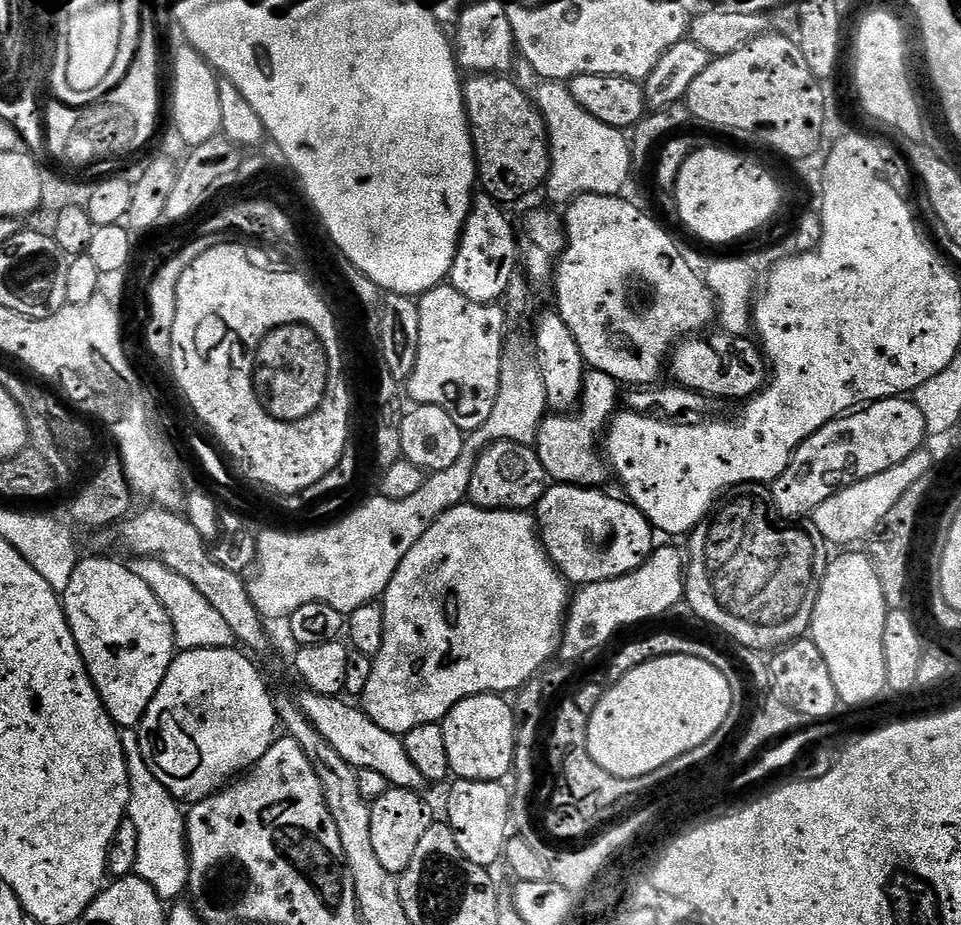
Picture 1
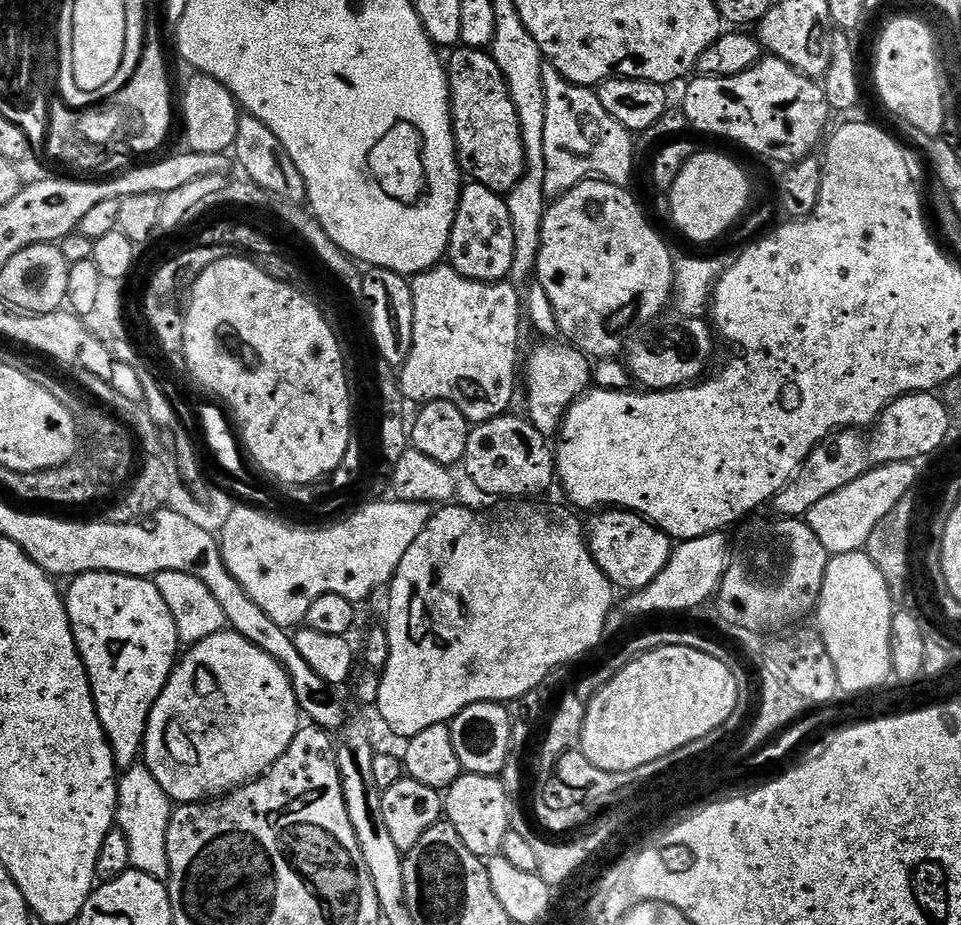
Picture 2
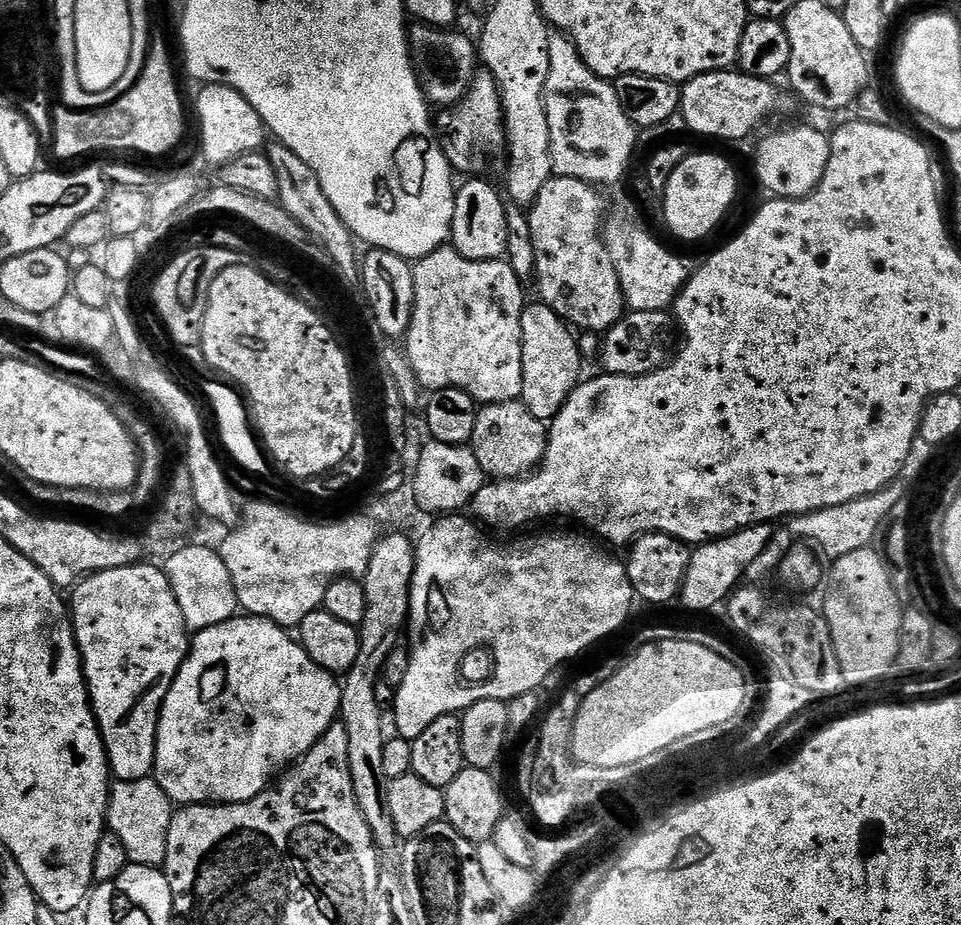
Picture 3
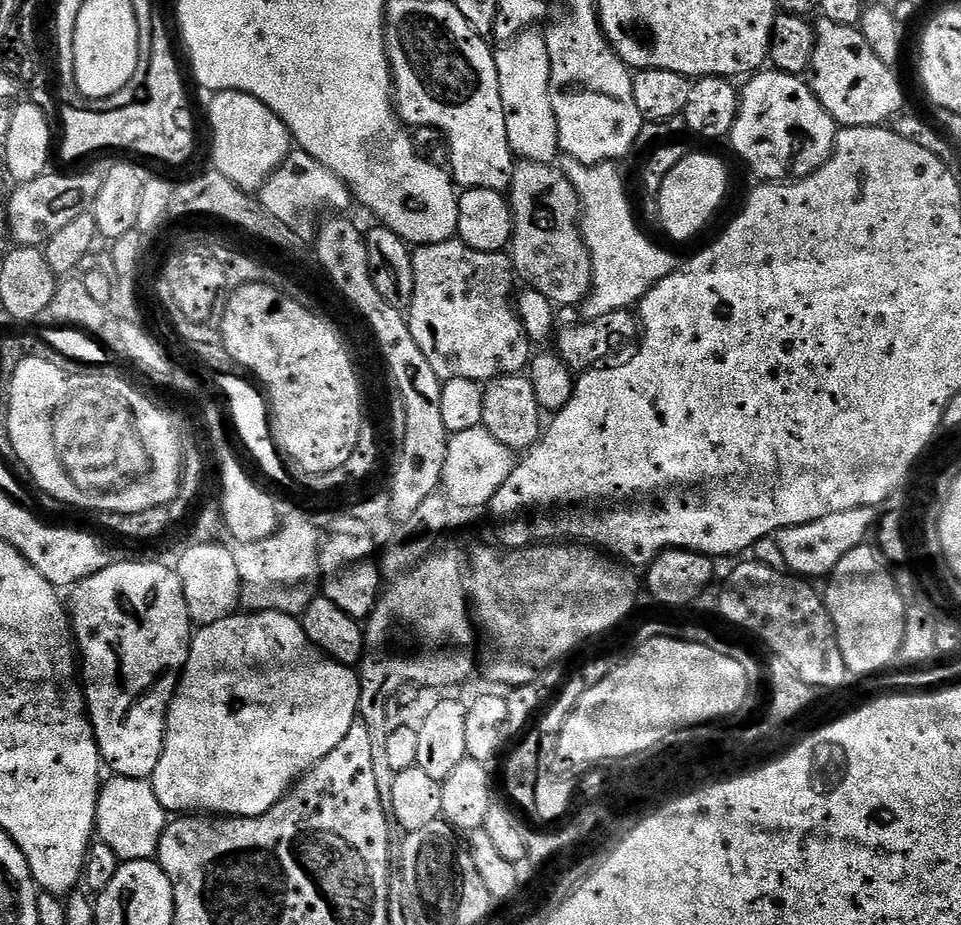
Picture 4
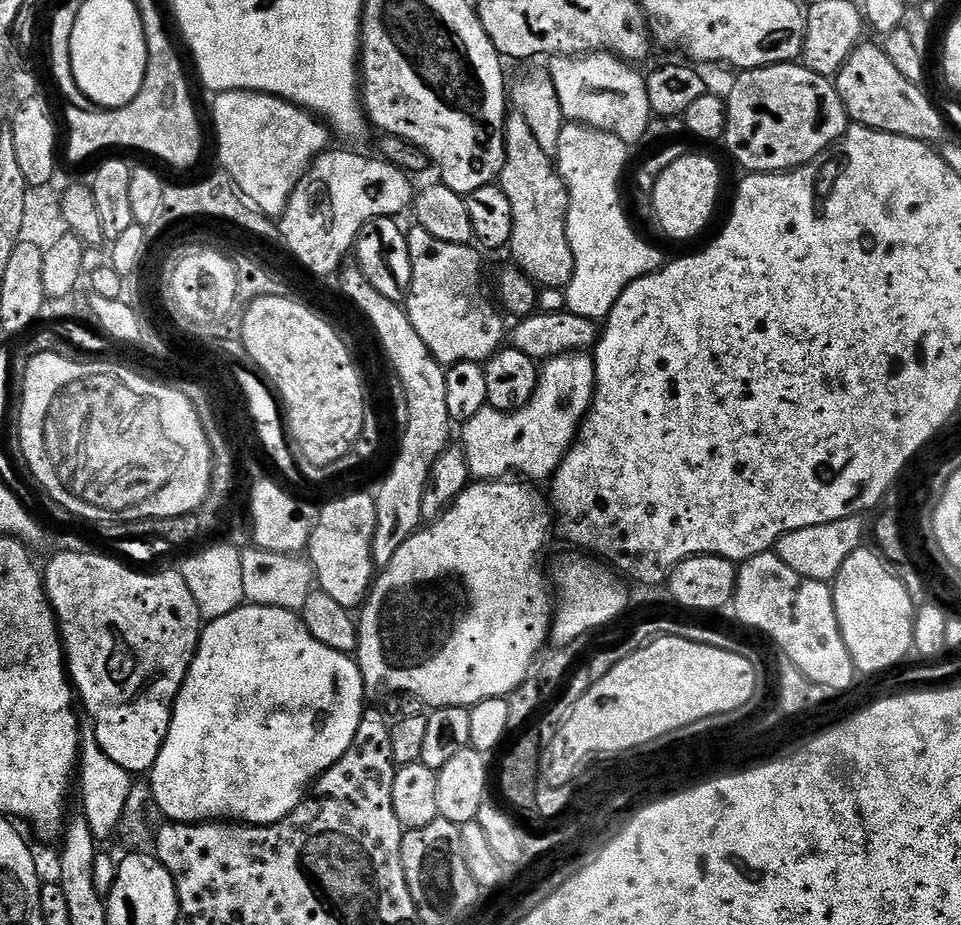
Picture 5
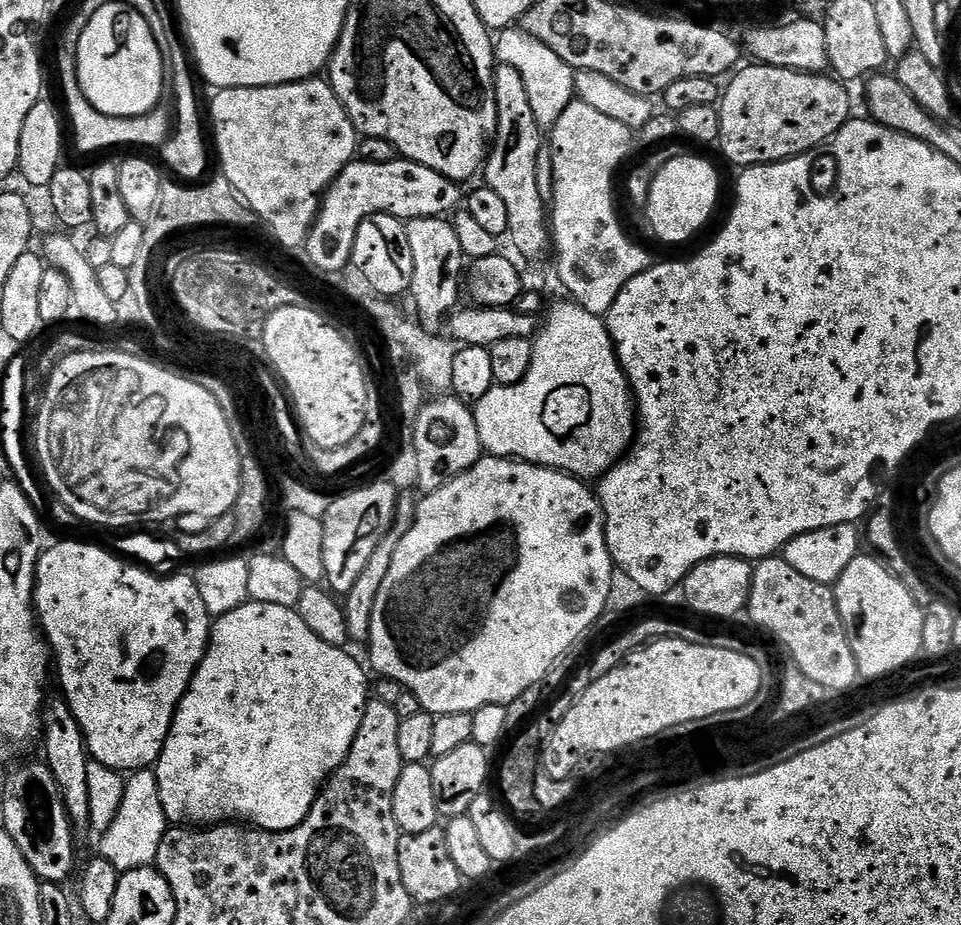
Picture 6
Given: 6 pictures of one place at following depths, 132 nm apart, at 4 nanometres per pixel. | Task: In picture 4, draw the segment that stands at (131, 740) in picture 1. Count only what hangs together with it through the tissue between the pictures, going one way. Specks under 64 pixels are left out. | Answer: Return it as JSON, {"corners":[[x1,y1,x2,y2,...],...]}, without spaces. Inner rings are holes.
{"corners":[[112,774,103,781,96,807,96,832,122,862,153,859,159,853,160,839,169,823,169,813,164,811,162,802,158,802,151,779]]}

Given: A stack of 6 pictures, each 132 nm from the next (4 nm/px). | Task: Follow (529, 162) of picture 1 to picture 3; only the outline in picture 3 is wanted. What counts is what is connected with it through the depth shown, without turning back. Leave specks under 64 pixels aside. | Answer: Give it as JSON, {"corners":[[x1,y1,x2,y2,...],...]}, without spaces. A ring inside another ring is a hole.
{"corners":[[477,71,470,90,457,104,435,117,434,127,440,142,440,149,446,154,453,173,480,174,484,164,505,155,508,147,508,132,504,128,504,107,500,87,491,72]]}

